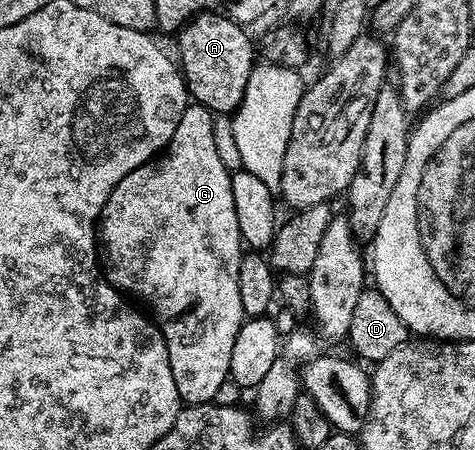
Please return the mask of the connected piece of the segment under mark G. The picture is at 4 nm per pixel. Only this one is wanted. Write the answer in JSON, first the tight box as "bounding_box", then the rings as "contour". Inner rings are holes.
{"bounding_box":[101,104,281,405],"contour":[[[198,104],[187,105],[181,116],[181,121],[177,124],[177,132],[173,132],[171,143],[168,144],[166,150],[162,151],[154,160],[129,172],[129,176],[125,176],[125,180],[121,180],[121,184],[117,184],[117,188],[113,188],[101,215],[101,262],[105,267],[107,282],[116,290],[126,292],[132,299],[140,298],[144,302],[142,305],[156,318],[155,323],[162,333],[169,352],[174,384],[177,385],[180,401],[186,405],[212,401],[221,384],[228,381],[228,378],[244,390],[255,389],[256,386],[259,386],[262,377],[269,372],[270,365],[278,358],[281,348],[281,336],[277,334],[277,328],[274,322],[269,320],[270,317],[245,320],[241,308],[241,296],[238,295],[238,269],[245,252],[237,223],[237,211],[233,209],[232,171],[227,170],[225,164],[221,164],[221,159],[217,156],[217,147],[213,144],[214,123],[215,115],[210,110],[206,110],[205,107]]]}

